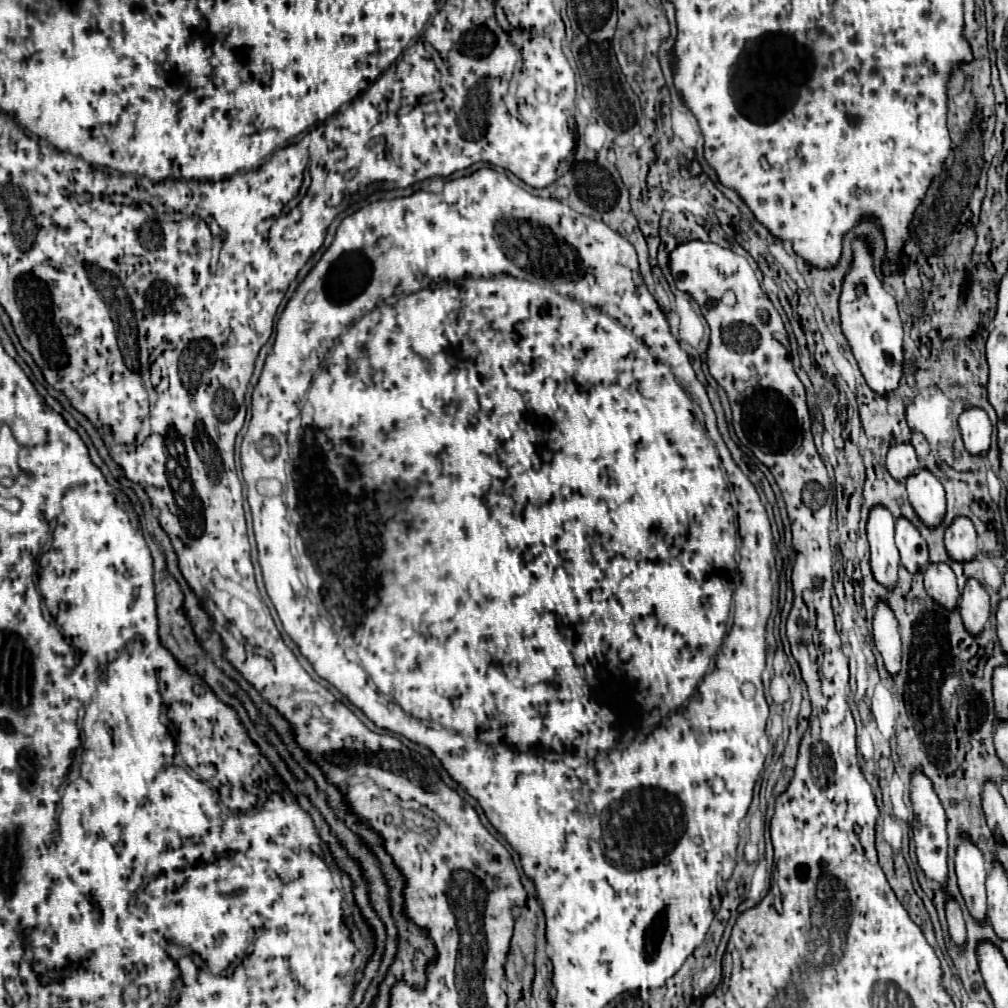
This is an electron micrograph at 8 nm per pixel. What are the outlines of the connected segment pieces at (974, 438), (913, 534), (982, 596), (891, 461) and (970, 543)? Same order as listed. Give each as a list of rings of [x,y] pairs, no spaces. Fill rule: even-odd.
[[[968,408],[958,418],[958,424],[962,430],[962,440],[966,450],[972,456],[986,454],[990,448],[990,436],[992,436],[992,424],[986,412],[978,408]]]
[[[898,518],[896,522],[896,548],[900,552],[900,564],[916,574],[928,566],[928,548],[922,540],[920,532],[906,518]]]
[[[970,578],[966,582],[966,588],[962,592],[962,600],[960,600],[960,616],[962,616],[962,622],[966,626],[966,630],[972,634],[972,636],[978,636],[988,618],[990,618],[990,600],[988,600],[988,592],[982,588],[982,584],[974,578]]]
[[[910,444],[892,446],[888,452],[888,458],[886,458],[886,468],[892,474],[892,478],[898,482],[904,482],[908,476],[918,474],[920,466],[918,466],[914,448]]]
[[[958,516],[952,526],[946,528],[944,544],[952,560],[970,562],[978,554],[978,540],[972,520],[966,516]]]

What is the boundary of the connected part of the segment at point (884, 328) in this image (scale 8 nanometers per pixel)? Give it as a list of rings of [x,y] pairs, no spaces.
[[[862,238],[854,240],[854,262],[844,278],[840,294],[840,318],[842,332],[852,348],[852,354],[860,366],[866,384],[880,396],[896,390],[904,372],[902,322],[894,296],[888,294],[884,284],[876,278],[870,248]]]

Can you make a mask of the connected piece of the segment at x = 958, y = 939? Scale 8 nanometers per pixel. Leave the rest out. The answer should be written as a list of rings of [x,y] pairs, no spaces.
[[[950,900],[948,906],[946,906],[946,918],[948,918],[948,932],[950,932],[952,942],[954,942],[958,948],[964,948],[964,944],[966,944],[964,918],[962,918],[960,906],[958,906],[954,900]]]

